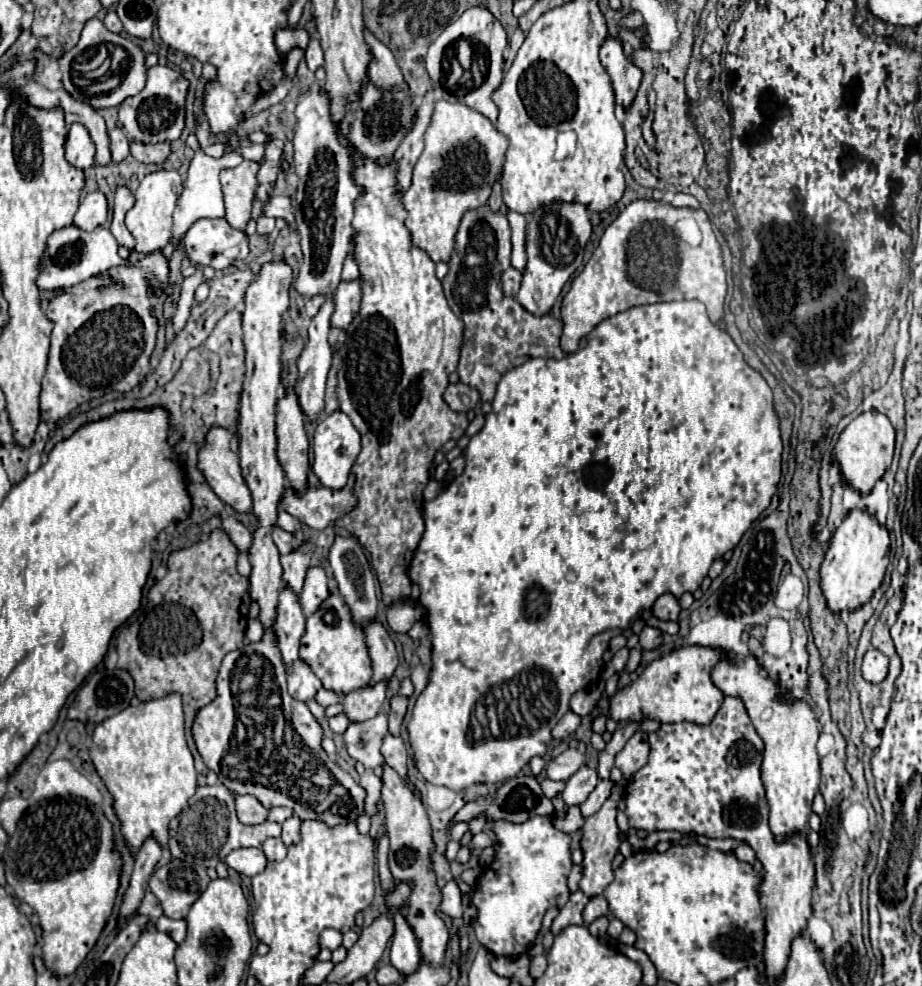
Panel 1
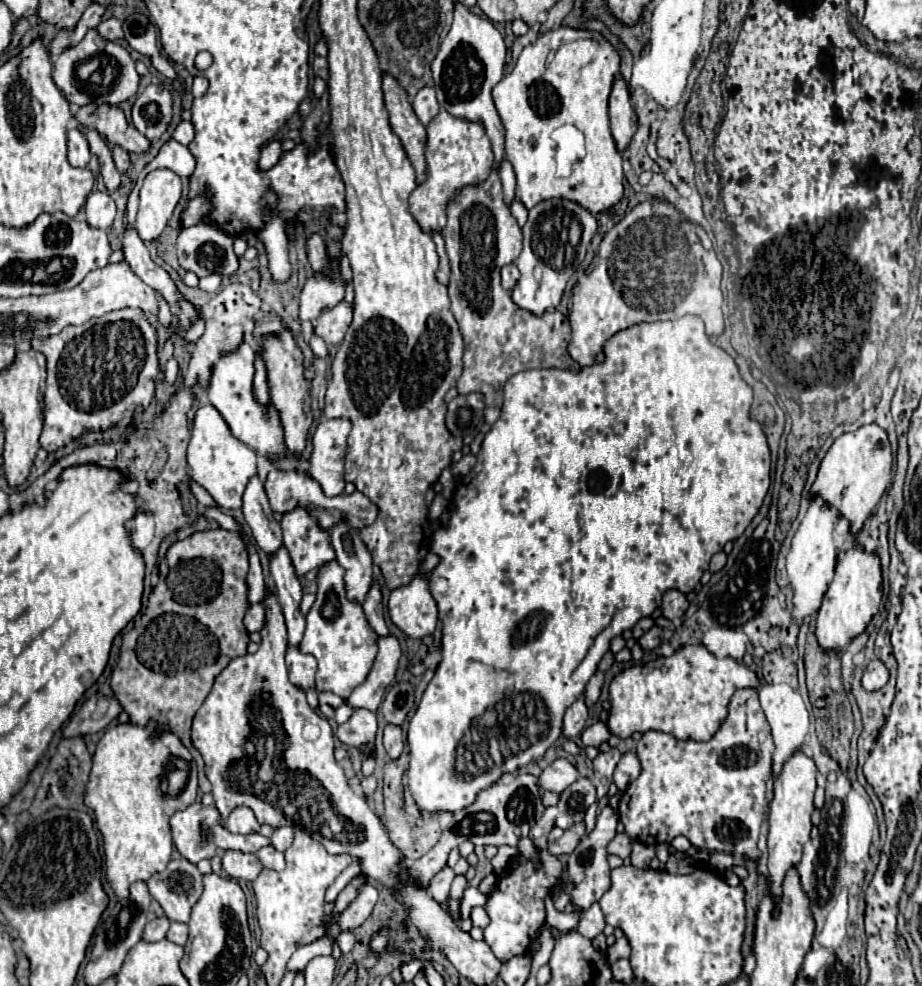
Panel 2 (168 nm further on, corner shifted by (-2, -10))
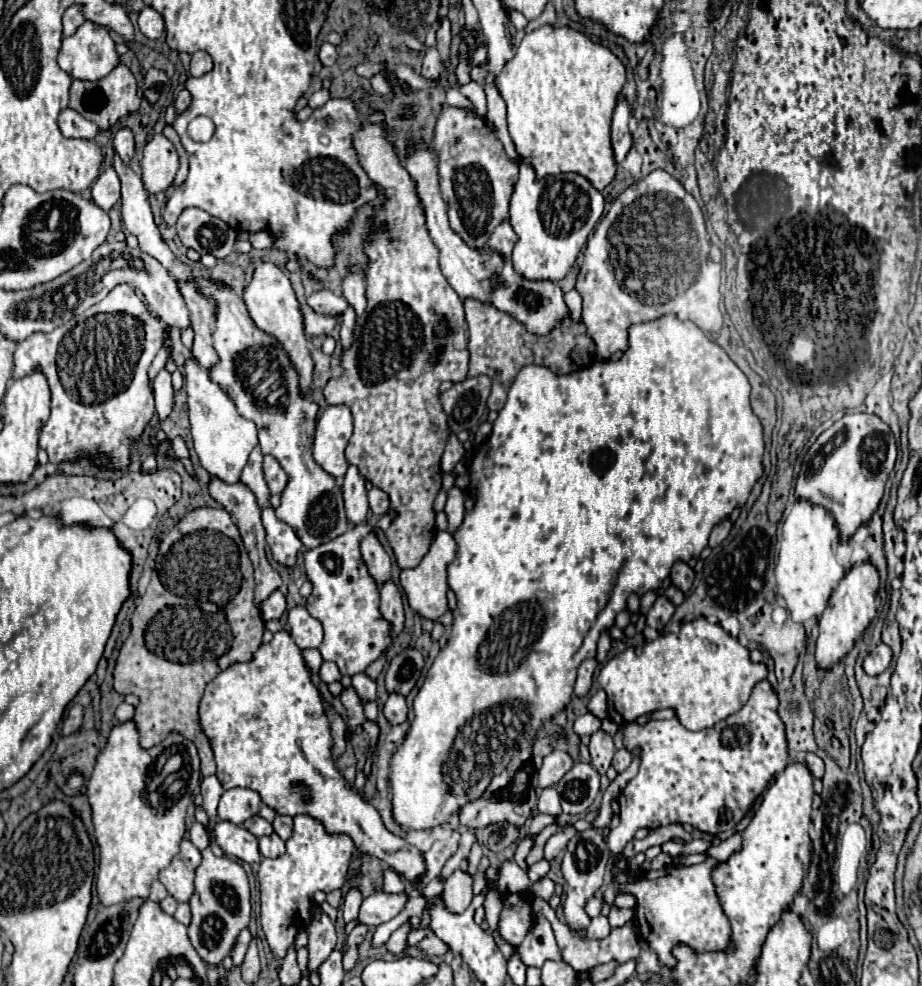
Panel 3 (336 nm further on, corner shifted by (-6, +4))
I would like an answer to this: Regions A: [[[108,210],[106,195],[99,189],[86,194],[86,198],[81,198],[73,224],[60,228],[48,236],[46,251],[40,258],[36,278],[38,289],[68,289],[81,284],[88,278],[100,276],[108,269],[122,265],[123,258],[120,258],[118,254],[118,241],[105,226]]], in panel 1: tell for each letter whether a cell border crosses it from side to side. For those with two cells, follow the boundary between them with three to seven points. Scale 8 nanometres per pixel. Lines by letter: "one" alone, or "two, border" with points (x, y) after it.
A: two, border (73, 224), (86, 230), (90, 230), (100, 224), (104, 226)

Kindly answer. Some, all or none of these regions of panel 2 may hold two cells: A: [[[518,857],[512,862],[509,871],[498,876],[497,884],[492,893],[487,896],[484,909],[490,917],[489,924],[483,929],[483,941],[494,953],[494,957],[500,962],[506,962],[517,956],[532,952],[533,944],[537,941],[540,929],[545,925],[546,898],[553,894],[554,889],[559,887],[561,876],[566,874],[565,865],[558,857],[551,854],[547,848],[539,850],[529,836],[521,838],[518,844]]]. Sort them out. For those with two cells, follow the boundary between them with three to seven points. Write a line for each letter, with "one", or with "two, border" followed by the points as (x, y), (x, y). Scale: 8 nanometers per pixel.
A: one

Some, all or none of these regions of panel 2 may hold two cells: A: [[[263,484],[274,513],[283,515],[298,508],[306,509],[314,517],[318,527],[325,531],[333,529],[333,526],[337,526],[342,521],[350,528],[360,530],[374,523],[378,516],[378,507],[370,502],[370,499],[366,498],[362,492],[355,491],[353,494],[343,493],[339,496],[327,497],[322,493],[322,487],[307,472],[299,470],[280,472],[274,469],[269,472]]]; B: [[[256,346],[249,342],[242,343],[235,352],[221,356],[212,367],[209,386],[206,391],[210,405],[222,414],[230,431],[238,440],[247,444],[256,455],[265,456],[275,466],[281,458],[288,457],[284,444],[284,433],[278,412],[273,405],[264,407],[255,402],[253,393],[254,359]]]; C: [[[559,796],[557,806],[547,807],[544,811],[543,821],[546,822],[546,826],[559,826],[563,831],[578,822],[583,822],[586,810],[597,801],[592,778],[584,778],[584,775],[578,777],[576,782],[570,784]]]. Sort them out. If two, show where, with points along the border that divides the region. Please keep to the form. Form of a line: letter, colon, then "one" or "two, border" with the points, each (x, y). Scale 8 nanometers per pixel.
A: one
B: one
C: one

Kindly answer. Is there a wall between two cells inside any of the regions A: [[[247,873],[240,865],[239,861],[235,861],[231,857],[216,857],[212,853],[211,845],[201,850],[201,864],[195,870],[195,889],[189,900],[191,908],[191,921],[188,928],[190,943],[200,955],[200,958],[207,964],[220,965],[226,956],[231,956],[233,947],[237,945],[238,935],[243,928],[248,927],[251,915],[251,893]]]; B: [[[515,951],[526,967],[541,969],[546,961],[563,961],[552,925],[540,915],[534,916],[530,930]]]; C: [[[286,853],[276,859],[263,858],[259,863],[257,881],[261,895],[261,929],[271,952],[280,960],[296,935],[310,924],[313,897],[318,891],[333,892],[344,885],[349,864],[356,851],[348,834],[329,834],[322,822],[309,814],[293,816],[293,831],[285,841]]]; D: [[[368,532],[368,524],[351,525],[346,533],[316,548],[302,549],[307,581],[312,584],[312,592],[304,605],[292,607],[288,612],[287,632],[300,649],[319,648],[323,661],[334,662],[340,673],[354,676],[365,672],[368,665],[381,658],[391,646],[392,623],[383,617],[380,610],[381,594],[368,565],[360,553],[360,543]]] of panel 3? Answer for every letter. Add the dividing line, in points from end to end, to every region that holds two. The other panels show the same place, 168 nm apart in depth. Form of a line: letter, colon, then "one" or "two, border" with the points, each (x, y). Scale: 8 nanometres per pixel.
A: one
B: one
C: one
D: two, border (305, 604), (307, 610), (322, 627), (322, 640), (319, 647)

